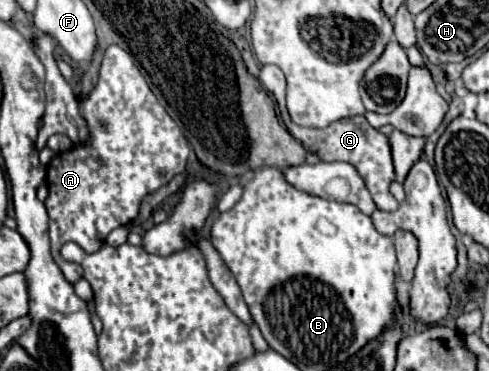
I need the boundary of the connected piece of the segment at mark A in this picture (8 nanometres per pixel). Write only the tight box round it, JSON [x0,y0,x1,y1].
[45,45,189,283]

